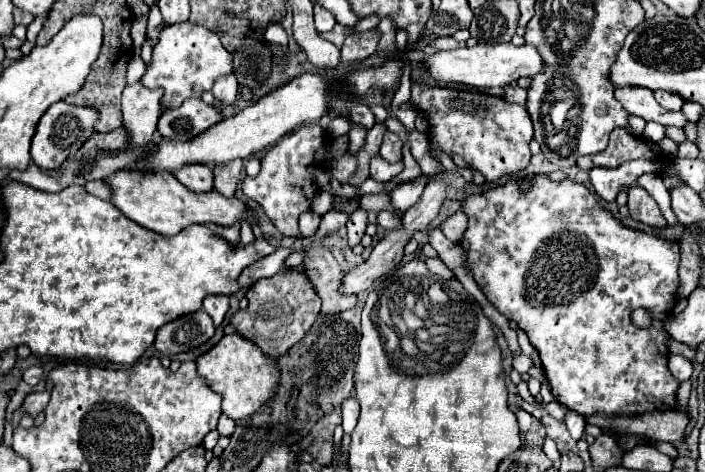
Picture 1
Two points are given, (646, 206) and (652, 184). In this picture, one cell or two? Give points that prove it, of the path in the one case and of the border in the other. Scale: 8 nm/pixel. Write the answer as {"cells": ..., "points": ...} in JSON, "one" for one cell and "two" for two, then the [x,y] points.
{"cells":"two","points":[[638,186],[646,189],[656,200],[668,225]]}

